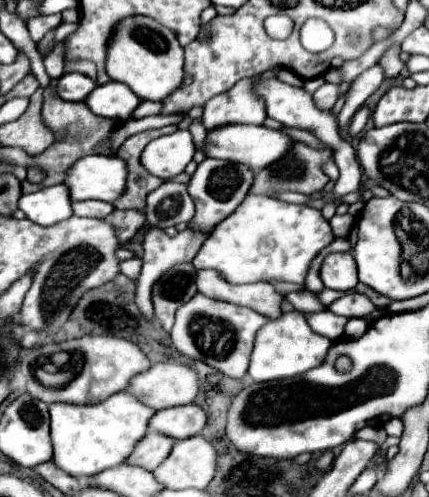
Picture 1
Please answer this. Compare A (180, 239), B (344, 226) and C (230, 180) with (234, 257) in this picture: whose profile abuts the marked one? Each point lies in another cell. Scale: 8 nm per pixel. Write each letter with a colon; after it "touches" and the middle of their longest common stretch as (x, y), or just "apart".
A: touches (199, 248)
B: touches (332, 229)
C: touches (230, 214)

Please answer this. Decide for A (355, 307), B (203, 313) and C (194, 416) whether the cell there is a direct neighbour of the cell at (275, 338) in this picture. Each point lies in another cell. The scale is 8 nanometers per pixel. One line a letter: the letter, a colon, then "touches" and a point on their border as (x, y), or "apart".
A: apart
B: touches (253, 348)
C: apart

